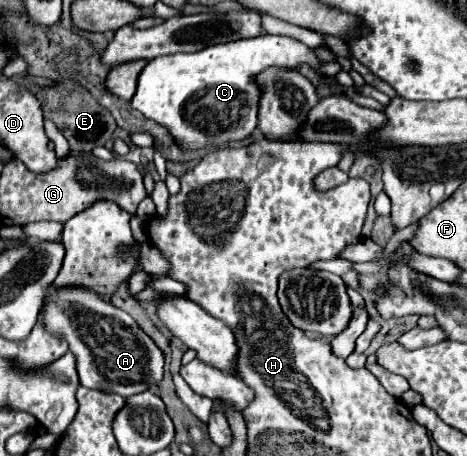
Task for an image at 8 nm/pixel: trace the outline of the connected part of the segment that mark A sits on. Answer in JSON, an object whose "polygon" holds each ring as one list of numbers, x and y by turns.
{"polygon":[[49,284,41,312,47,332,67,340,69,352,77,360,79,382,85,388,115,392,129,398,157,386,163,380,165,356,159,346,127,312,113,306,97,292,85,286,57,288,55,284]]}

